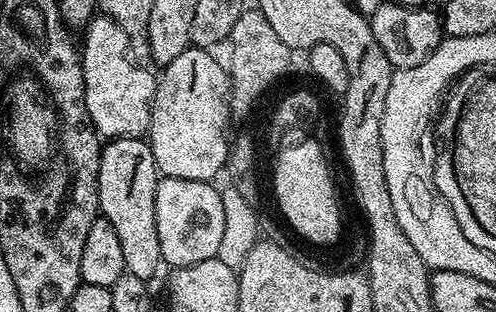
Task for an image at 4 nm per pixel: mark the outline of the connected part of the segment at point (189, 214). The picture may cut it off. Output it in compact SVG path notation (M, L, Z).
M161 177L155 193L155 225L159 229L161 258L170 268L190 267L199 261L216 259L223 236L221 192L209 181L187 181Z

